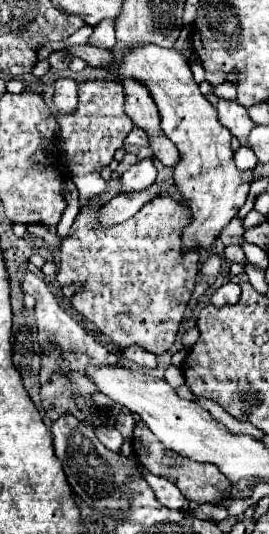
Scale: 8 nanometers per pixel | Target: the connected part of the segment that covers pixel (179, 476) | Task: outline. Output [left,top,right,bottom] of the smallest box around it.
[132,421,230,503]

